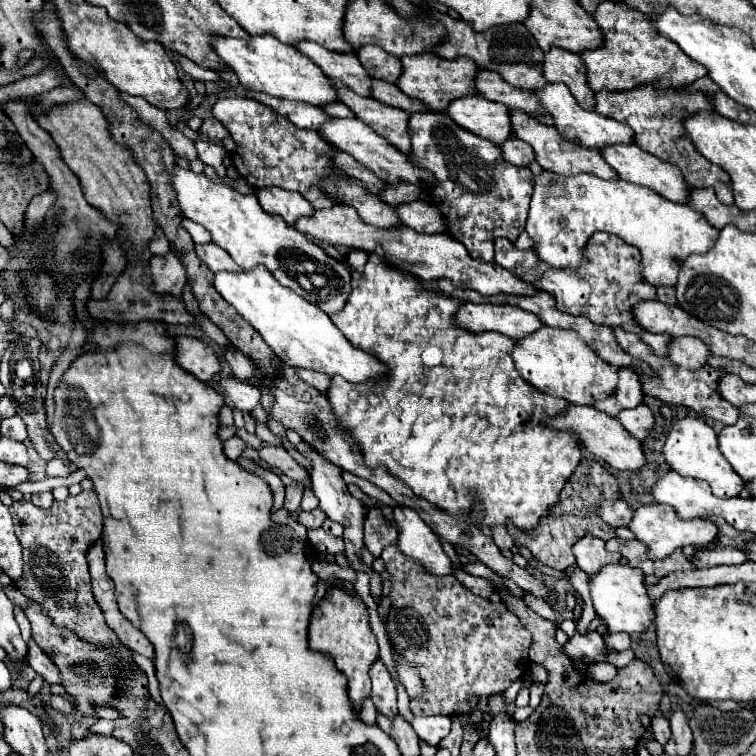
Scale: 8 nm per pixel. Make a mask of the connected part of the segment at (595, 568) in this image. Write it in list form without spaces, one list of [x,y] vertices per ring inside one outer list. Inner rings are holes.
[[[587,535],[587,537],[579,539],[573,545],[573,555],[577,559],[579,569],[583,569],[587,575],[595,575],[605,565],[619,563],[619,559],[621,559],[619,553],[609,553],[605,549],[605,541],[603,539],[593,537],[593,535]]]

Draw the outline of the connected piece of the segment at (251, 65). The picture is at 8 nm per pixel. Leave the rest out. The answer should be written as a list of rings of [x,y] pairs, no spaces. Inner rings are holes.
[[[271,35],[251,37],[249,41],[233,39],[233,37],[215,37],[213,47],[217,55],[235,71],[243,87],[267,93],[271,97],[303,101],[303,103],[311,103],[317,107],[339,101],[335,93],[337,91],[335,85],[329,81],[329,77],[321,71],[317,63],[313,63],[309,57],[299,53],[295,47],[281,43],[279,39]]]

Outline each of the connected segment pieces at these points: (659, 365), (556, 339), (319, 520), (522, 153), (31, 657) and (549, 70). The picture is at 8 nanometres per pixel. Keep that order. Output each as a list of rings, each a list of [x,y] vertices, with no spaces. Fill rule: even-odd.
[[[615,329],[615,337],[617,337],[617,341],[619,341],[619,345],[623,347],[625,353],[629,353],[635,359],[645,361],[657,373],[657,377],[643,377],[639,373],[641,383],[643,383],[643,391],[647,395],[657,397],[657,399],[661,399],[665,403],[671,403],[671,405],[689,407],[689,409],[697,411],[699,415],[715,419],[715,421],[723,421],[725,425],[733,425],[737,421],[739,409],[719,395],[719,381],[723,379],[723,375],[727,375],[725,369],[713,369],[709,365],[705,365],[703,369],[697,369],[697,371],[683,369],[683,367],[677,367],[675,363],[671,363],[669,357],[657,357],[653,353],[653,349],[641,341],[641,337],[635,337],[635,333],[625,333],[623,329]]]
[[[545,325],[533,335],[523,337],[513,349],[513,361],[527,383],[573,405],[593,405],[595,401],[617,391],[617,369],[603,361],[595,347],[587,345],[575,331],[569,329],[555,329]]]
[[[313,509],[313,511],[301,511],[301,513],[297,513],[297,521],[299,521],[301,525],[305,525],[307,529],[319,529],[319,527],[323,525],[325,517],[327,517],[327,515],[325,515],[321,509]]]
[[[511,137],[509,141],[505,141],[501,151],[503,151],[505,161],[509,161],[515,167],[527,167],[527,165],[531,165],[535,161],[533,147],[527,145],[525,141],[517,139],[517,137]]]
[[[30,639],[28,643],[28,653],[25,661],[26,664],[33,667],[41,677],[45,677],[49,685],[63,685],[57,665],[37,647],[37,643],[35,643],[33,639]]]
[[[557,47],[551,49],[545,53],[543,75],[549,83],[565,83],[585,111],[595,111],[595,93],[587,85],[587,69],[577,53]]]

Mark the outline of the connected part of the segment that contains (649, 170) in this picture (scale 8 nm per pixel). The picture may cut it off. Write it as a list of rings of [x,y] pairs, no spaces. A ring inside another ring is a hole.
[[[635,143],[601,149],[601,155],[619,173],[621,179],[625,179],[629,183],[635,183],[635,185],[641,185],[641,187],[649,187],[649,189],[653,189],[655,193],[659,193],[661,197],[665,197],[673,203],[687,203],[691,187],[683,181],[683,173],[681,173],[681,169],[677,169],[677,165],[671,165],[671,163],[665,163],[665,161],[653,157],[651,153],[643,151]]]

